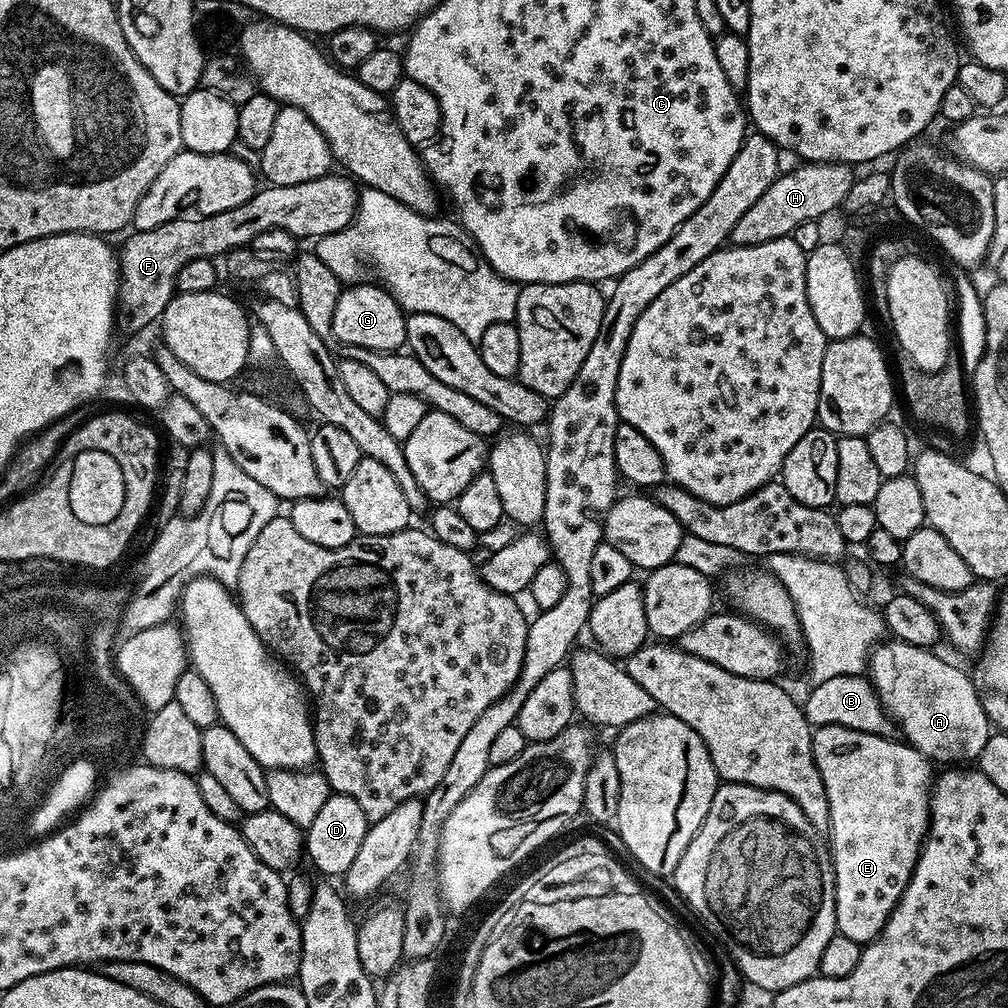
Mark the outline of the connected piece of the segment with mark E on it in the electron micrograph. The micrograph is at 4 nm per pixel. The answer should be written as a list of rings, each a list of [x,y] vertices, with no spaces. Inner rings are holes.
[[[822,726],[812,733],[812,757],[818,766],[818,774],[822,774],[822,786],[826,786],[826,798],[830,802],[830,822],[826,833],[826,843],[832,854],[832,872],[836,875],[836,930],[839,935],[850,938],[860,945],[866,945],[880,935],[884,924],[894,906],[912,877],[912,870],[920,856],[920,845],[924,842],[924,833],[928,830],[928,798],[934,779],[933,761],[923,756],[907,742],[896,738],[866,734],[862,730],[850,730],[846,726]]]

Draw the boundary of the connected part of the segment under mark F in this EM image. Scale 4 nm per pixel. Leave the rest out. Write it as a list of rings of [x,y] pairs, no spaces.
[[[329,174],[322,178],[314,178],[310,182],[298,182],[294,186],[264,186],[257,190],[242,206],[234,206],[234,210],[222,210],[222,214],[210,214],[194,220],[175,220],[162,226],[154,226],[154,230],[133,231],[132,237],[118,248],[120,261],[120,291],[118,293],[118,324],[128,332],[136,332],[147,326],[151,320],[159,321],[164,315],[166,306],[171,302],[176,287],[176,275],[186,266],[186,262],[194,262],[194,258],[220,258],[236,248],[251,245],[252,240],[266,231],[288,231],[295,238],[312,236],[319,238],[341,232],[356,218],[356,202],[358,188],[347,175]]]

